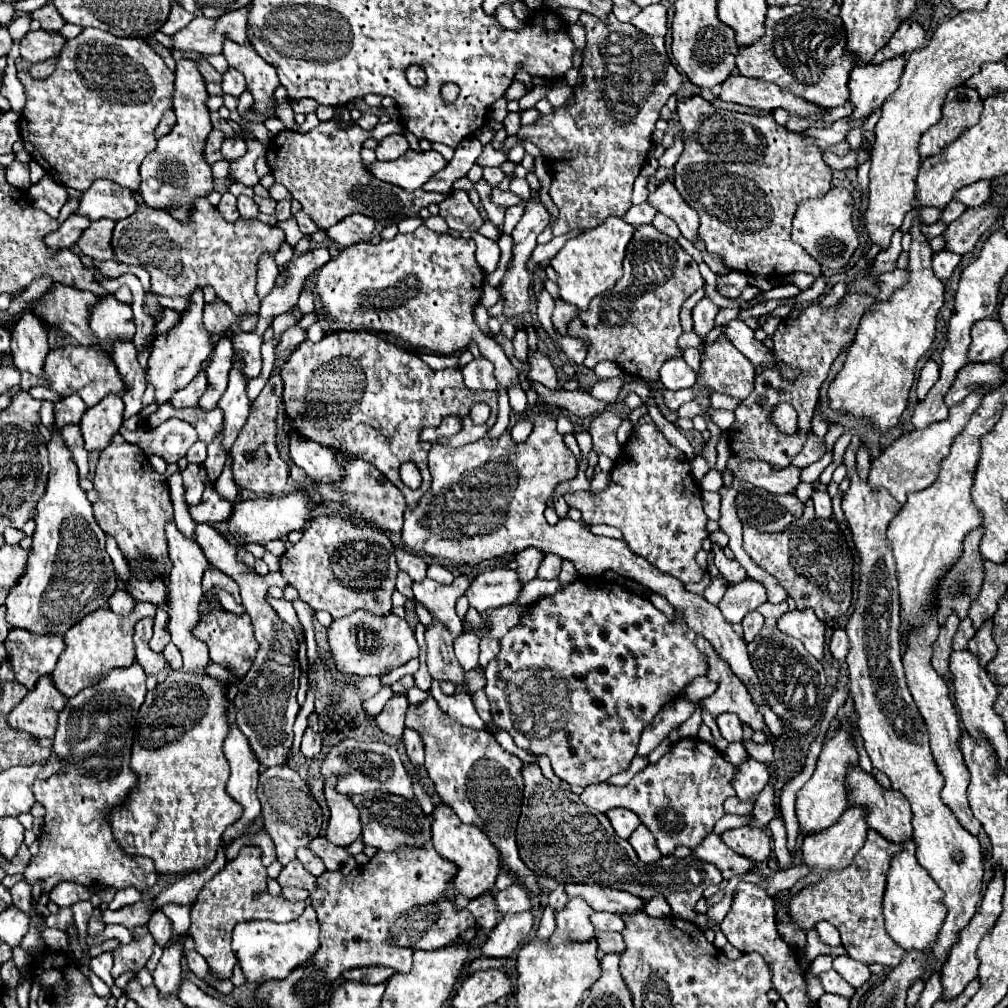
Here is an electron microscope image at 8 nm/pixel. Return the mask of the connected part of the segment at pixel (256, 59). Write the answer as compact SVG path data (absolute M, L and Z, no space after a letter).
M225 38L223 56L227 58L229 66L237 68L245 76L247 88L253 92L253 98L255 98L253 106L257 108L257 112L267 114L267 118L273 118L277 108L277 102L273 100L273 90L279 86L275 68L267 64L249 42L237 44Z

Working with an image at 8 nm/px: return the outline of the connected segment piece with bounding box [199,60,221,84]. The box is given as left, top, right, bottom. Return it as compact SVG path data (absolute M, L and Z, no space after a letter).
M199 60L199 68L201 68L201 74L207 82L213 82L213 84L221 84L221 74L213 70L213 66L209 66L205 60Z

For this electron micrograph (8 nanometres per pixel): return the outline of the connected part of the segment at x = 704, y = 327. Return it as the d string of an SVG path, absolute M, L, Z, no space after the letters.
M703 296L697 306L693 308L693 324L695 324L695 332L701 336L701 340L705 340L705 334L715 326L715 316L719 312L719 306L715 306L707 296Z

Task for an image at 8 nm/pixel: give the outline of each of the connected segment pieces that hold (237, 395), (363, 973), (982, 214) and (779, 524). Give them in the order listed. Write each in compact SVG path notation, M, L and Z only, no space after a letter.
M239 352L235 362L233 362L233 368L229 372L227 392L223 394L223 398L217 404L225 412L225 438L223 438L223 446L227 450L231 448L231 444L237 438L237 434L245 426L245 422L249 418L249 410L251 410L251 400L247 398L249 378L243 374L243 366L245 366L245 362L243 362L243 356Z
M367 966L367 968L355 968L351 972L345 972L343 978L351 982L365 982L365 984L381 984L387 982L387 978L393 974L393 968L385 966Z
M981 206L973 210L965 210L955 222L951 222L945 232L941 234L945 238L945 250L953 254L965 254L969 252L979 236L993 226L993 222L999 218L999 208L995 206Z
M763 488L739 492L735 504L739 520L759 532L779 532L787 528L805 508L795 494L771 494Z

